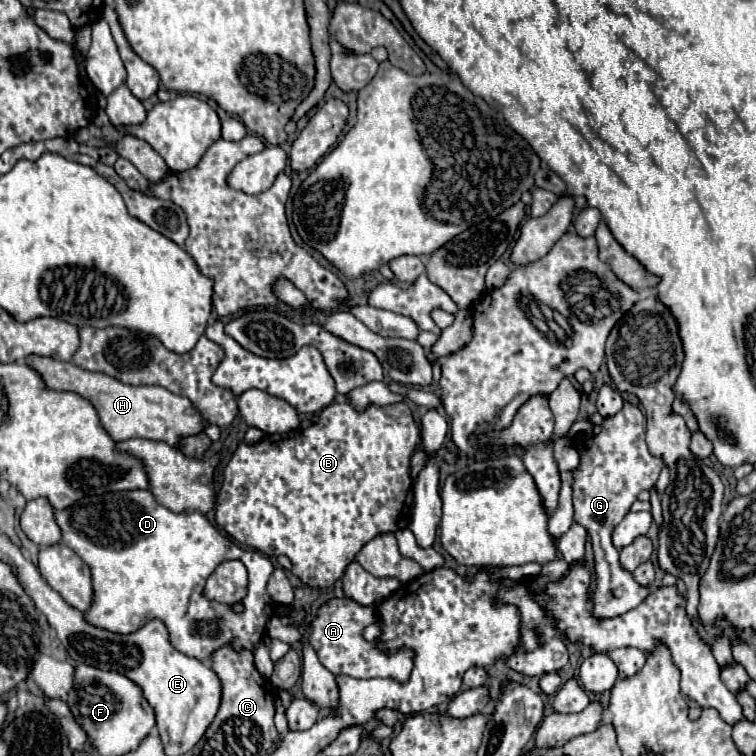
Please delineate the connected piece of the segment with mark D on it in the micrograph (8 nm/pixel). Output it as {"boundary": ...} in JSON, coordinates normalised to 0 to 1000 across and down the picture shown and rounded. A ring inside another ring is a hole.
{"boundary":[[[177,647],[177,649],[151,649],[127,657],[111,657],[98,668],[71,679],[77,697],[82,700],[82,716],[119,750],[122,755],[122,800],[111,811],[111,819],[132,832],[169,840],[193,827],[201,819],[217,821],[225,851],[243,866],[259,869],[265,874],[280,866],[280,856],[291,856],[291,851],[312,851],[312,856],[339,858],[344,845],[352,837],[352,821],[362,813],[365,798],[352,782],[352,771],[362,755],[357,739],[336,726],[315,724],[304,710],[294,708],[267,679],[243,676],[228,679],[225,673],[206,665],[198,649]],[[296,739],[317,739],[328,753],[328,787],[323,790],[323,811],[310,811],[304,800],[294,800],[278,792],[270,792],[267,779],[275,761],[296,742]]]}

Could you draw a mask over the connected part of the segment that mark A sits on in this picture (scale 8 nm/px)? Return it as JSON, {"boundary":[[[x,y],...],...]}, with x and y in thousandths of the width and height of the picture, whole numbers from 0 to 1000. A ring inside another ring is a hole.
{"boundary":[[[439,790],[421,808],[407,827],[407,851],[415,856],[423,877],[442,893],[460,893],[471,898],[513,896],[526,903],[537,903],[548,877],[545,858],[513,861],[503,858],[497,848],[484,848],[479,843],[481,832],[497,821],[497,806],[471,798],[460,790]]]}

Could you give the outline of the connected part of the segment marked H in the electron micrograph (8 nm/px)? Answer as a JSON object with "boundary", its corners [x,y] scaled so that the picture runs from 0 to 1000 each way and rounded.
{"boundary":[[[40,470],[37,480],[42,488],[48,488],[53,493],[53,499],[58,501],[63,515],[98,517],[98,520],[108,522],[111,528],[116,528],[124,536],[124,541],[130,544],[130,552],[132,552],[138,567],[143,570],[143,575],[151,583],[188,578],[188,581],[217,583],[217,586],[233,591],[241,578],[267,570],[270,554],[259,544],[259,538],[251,533],[251,528],[241,525],[241,522],[230,522],[217,512],[164,509],[146,496],[122,493],[122,491],[101,485],[98,480],[74,478],[69,472]]]}

